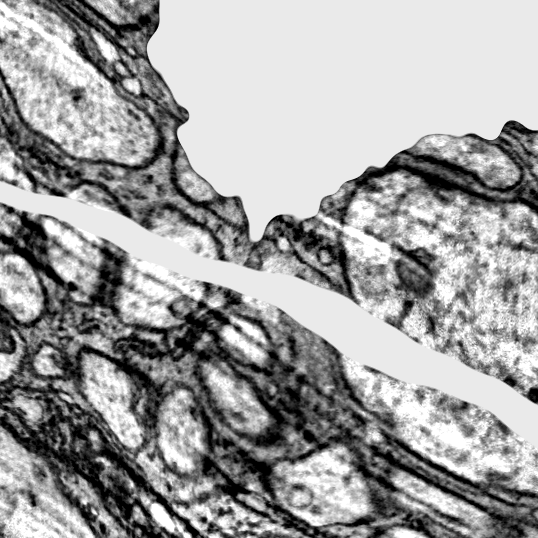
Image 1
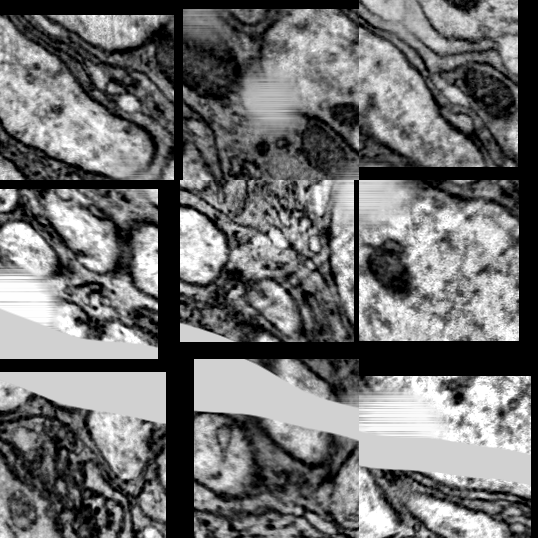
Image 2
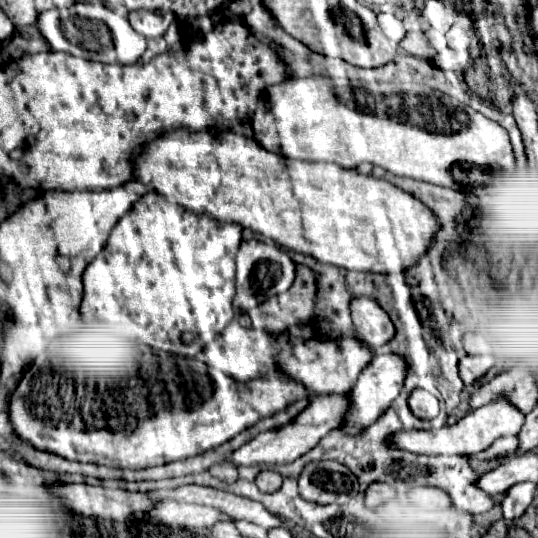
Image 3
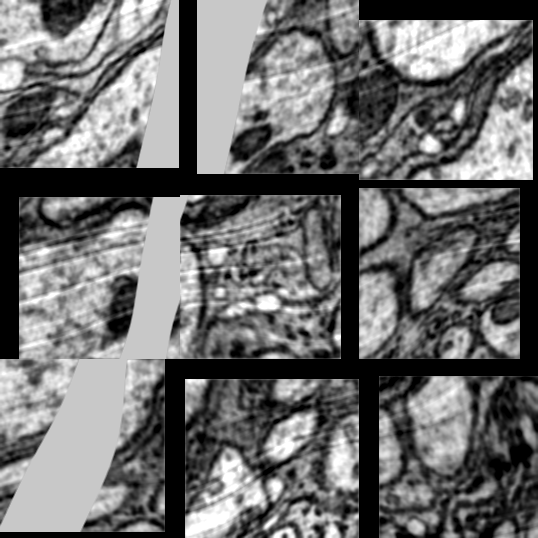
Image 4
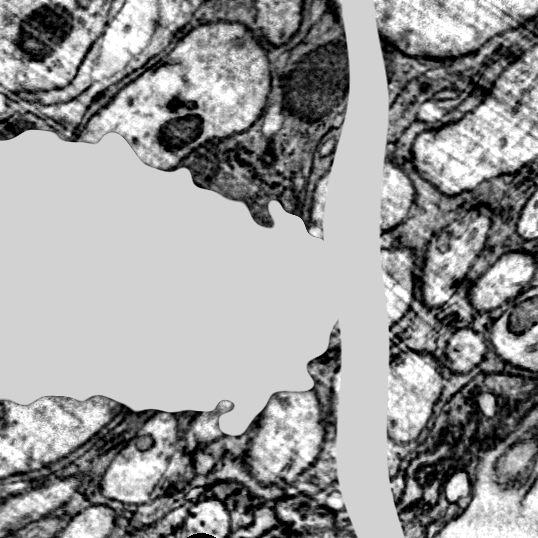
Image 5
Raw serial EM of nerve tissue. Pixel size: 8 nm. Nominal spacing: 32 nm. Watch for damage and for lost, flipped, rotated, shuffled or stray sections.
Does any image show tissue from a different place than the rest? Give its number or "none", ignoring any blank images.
3

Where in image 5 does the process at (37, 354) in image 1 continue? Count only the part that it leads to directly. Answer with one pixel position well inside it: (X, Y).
(465, 351)

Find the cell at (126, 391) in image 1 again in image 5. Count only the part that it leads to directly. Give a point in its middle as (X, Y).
(408, 391)

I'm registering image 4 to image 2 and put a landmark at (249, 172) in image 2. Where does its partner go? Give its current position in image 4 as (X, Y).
(306, 205)

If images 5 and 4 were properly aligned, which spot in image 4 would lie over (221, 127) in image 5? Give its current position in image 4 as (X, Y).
(288, 135)

